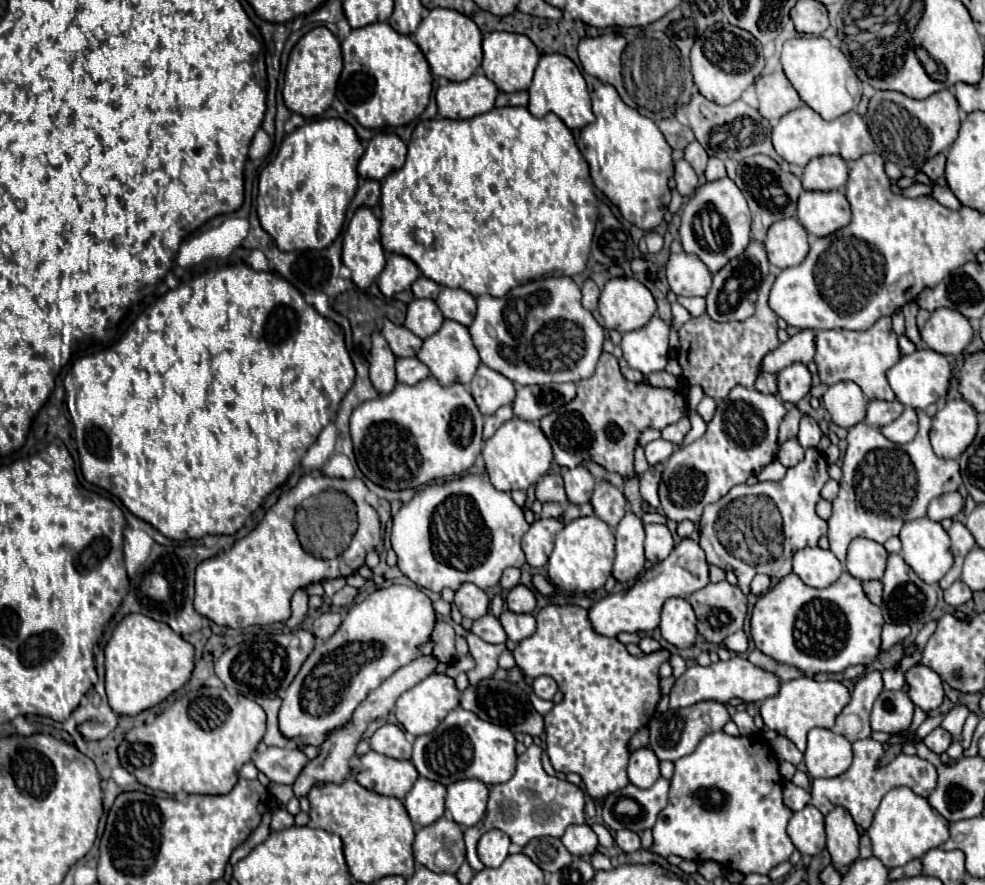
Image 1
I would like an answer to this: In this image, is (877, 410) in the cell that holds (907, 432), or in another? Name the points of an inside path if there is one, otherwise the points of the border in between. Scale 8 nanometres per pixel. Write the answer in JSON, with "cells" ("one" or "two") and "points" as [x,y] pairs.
{"cells":"two","points":[[880,428],[888,426],[890,423],[892,423],[892,421],[899,419],[900,415],[904,412],[905,406]]}

